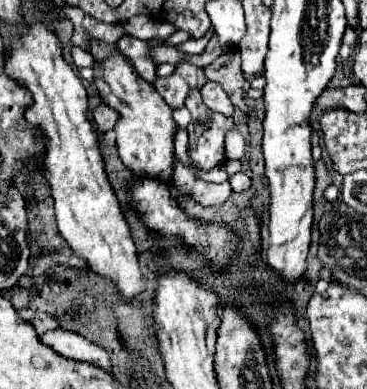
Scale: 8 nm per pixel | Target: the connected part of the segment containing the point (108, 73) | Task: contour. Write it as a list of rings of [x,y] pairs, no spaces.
[[[99,40],[91,42],[91,54],[95,56],[95,86],[99,96],[111,108],[121,112],[121,124],[117,124],[117,150],[121,162],[131,170],[135,178],[151,178],[159,180],[171,188],[175,188],[173,180],[173,162],[175,162],[175,132],[177,124],[171,116],[171,108],[161,100],[159,92],[153,84],[145,84],[127,58],[117,50],[115,44],[105,44]]]

